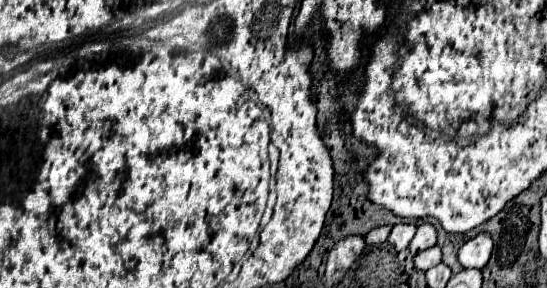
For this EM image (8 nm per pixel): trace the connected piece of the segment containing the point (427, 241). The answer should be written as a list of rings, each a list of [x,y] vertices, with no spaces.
[[[425,222],[425,224],[421,224],[421,226],[417,228],[417,234],[415,234],[415,238],[411,240],[409,252],[415,256],[415,254],[419,254],[419,252],[423,252],[423,250],[427,250],[427,248],[431,248],[431,246],[435,246],[435,244],[437,244],[437,230],[435,230],[433,224]]]

